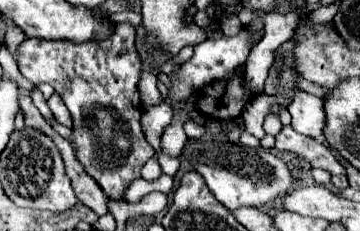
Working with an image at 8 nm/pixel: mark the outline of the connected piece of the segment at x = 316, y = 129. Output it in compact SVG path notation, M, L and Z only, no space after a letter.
M288 87L292 93L292 101L288 105L288 111L292 115L292 127L294 131L308 135L308 137L322 137L324 129L324 101L316 95L310 95L298 87Z

